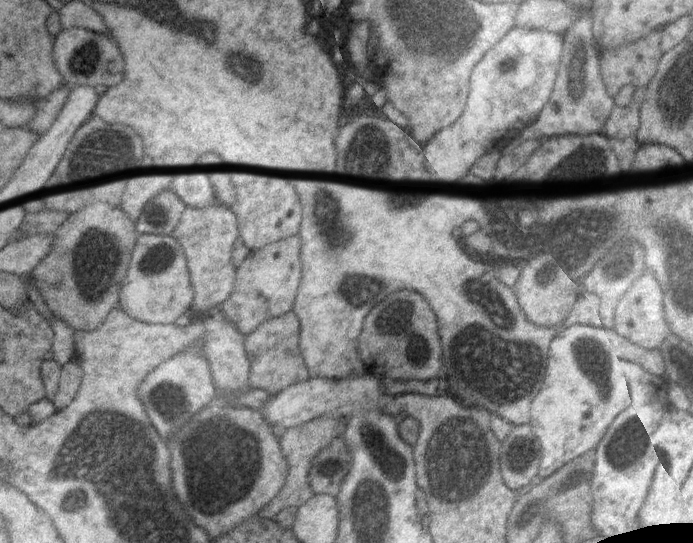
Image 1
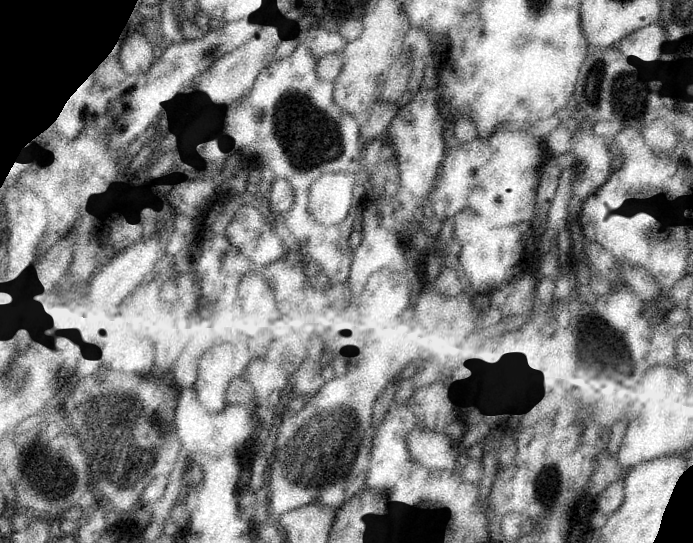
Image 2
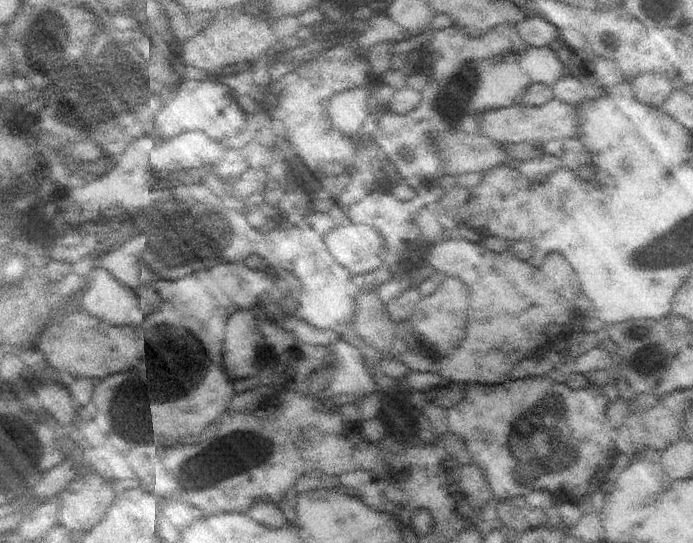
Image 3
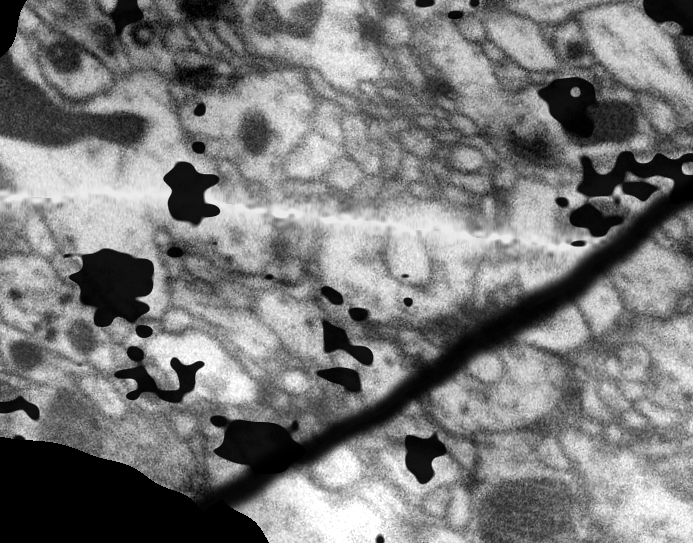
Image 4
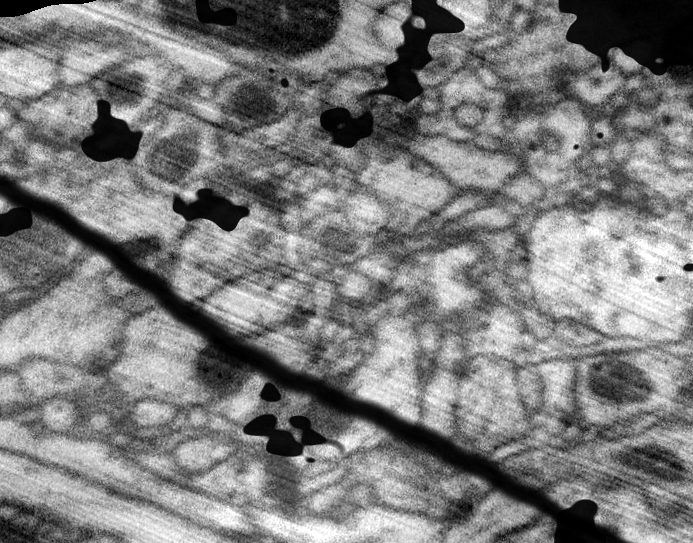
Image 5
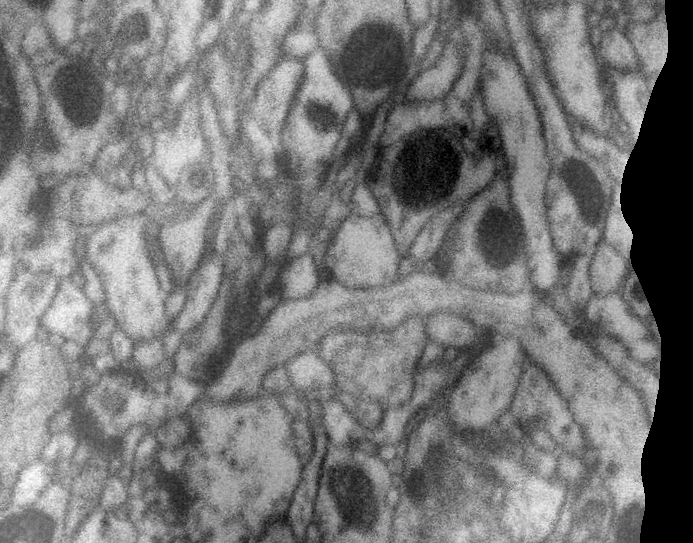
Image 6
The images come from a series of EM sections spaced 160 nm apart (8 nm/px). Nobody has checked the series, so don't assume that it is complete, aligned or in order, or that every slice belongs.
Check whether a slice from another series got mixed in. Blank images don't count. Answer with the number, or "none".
1

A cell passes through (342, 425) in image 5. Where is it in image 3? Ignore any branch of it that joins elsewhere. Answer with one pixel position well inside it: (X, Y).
(245, 350)

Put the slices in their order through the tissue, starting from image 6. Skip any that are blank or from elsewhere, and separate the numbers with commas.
6, 5, 4, 3, 2

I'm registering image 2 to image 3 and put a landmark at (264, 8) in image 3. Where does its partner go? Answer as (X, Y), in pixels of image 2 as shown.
(135, 269)

